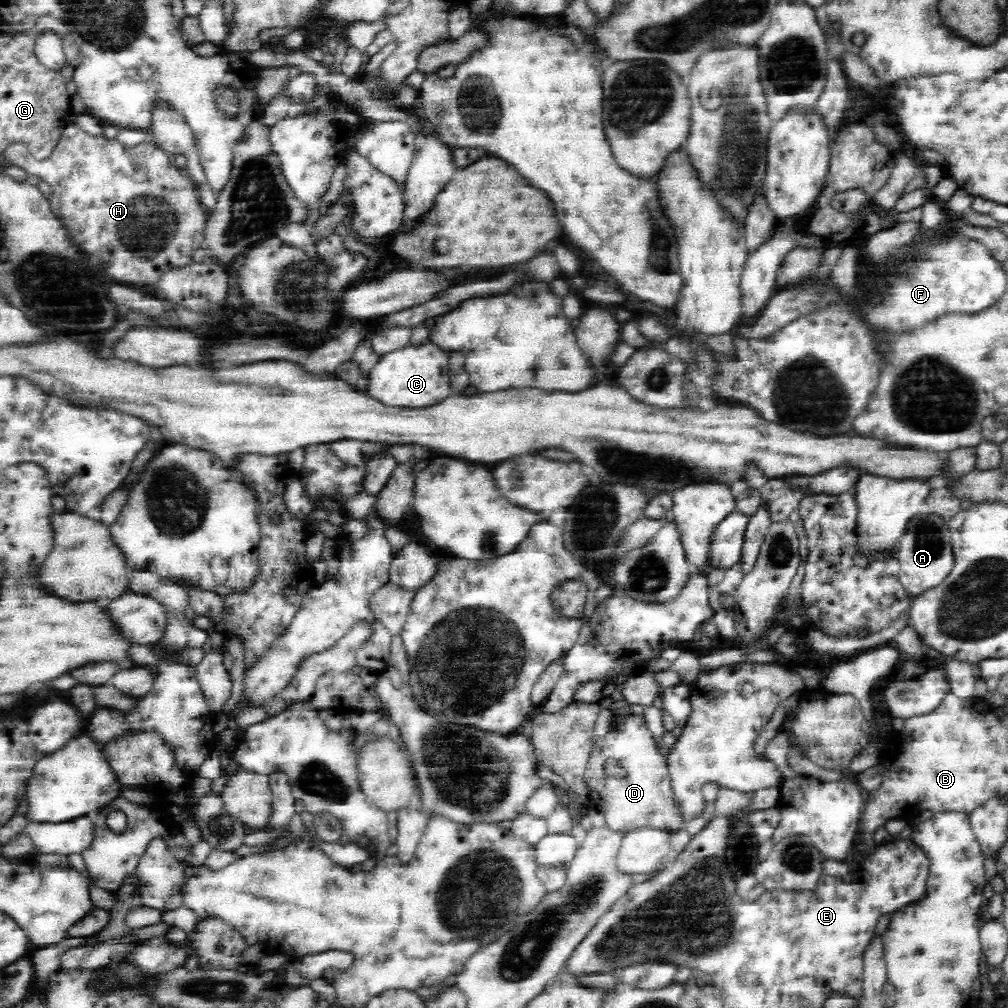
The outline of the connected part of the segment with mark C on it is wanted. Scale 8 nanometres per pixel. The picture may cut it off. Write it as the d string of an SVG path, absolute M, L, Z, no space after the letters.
M426 341L400 347L380 356L372 370L369 370L367 393L388 406L430 406L452 392L448 378L448 354L436 344Z

